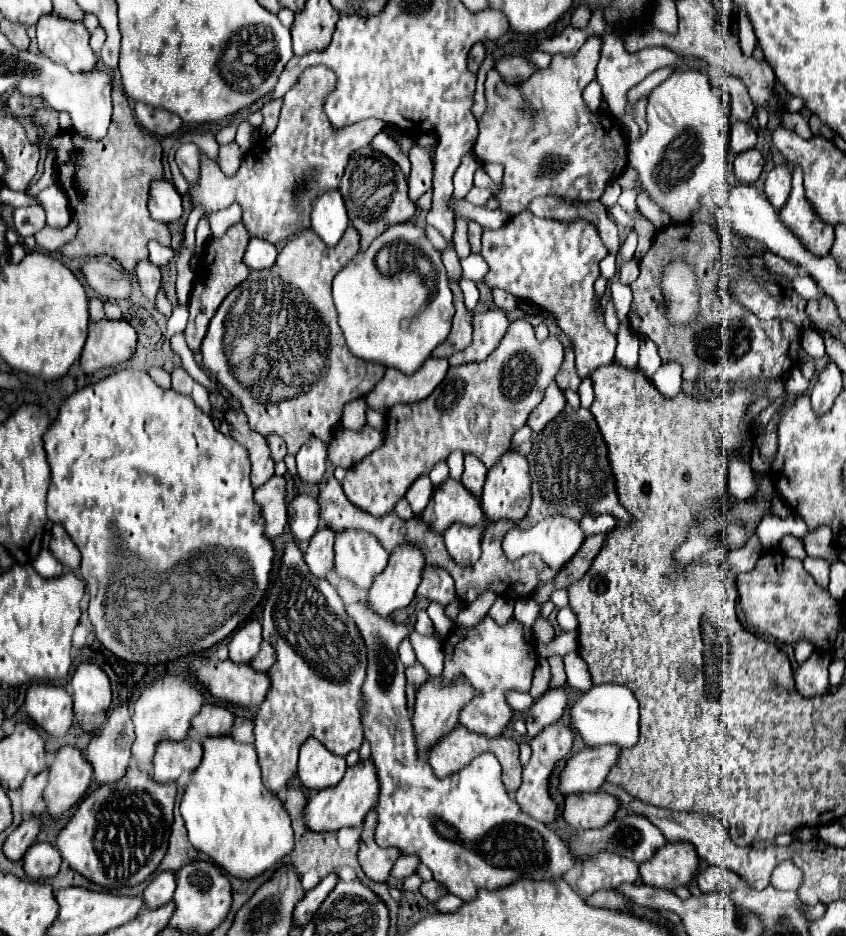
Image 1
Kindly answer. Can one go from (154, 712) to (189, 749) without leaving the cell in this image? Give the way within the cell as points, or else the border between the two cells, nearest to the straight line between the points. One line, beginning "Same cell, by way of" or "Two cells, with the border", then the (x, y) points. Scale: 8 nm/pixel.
Two cells, with the border (150, 767), (152, 765), (152, 761), (156, 752), (157, 744), (160, 744), (162, 741), (165, 740), (184, 740), (187, 737)

